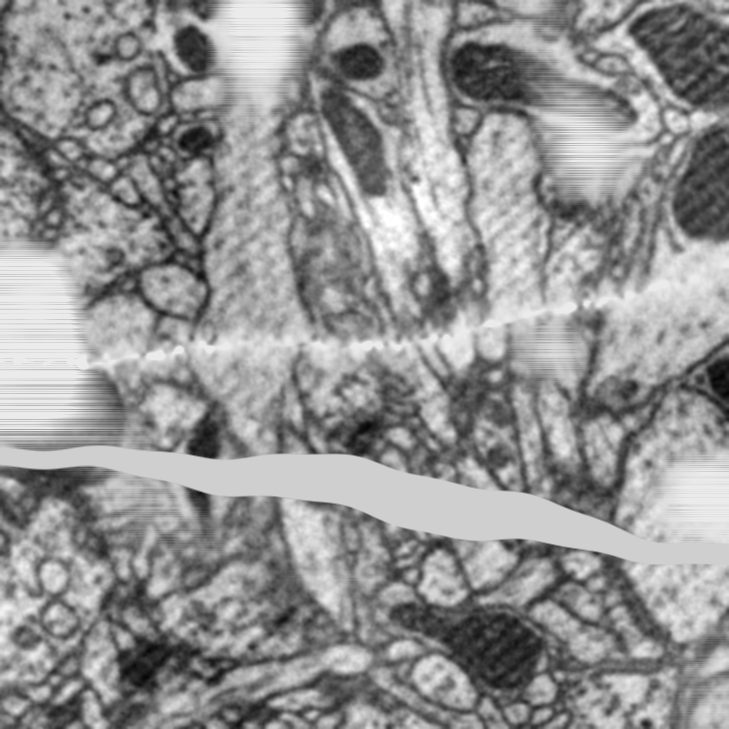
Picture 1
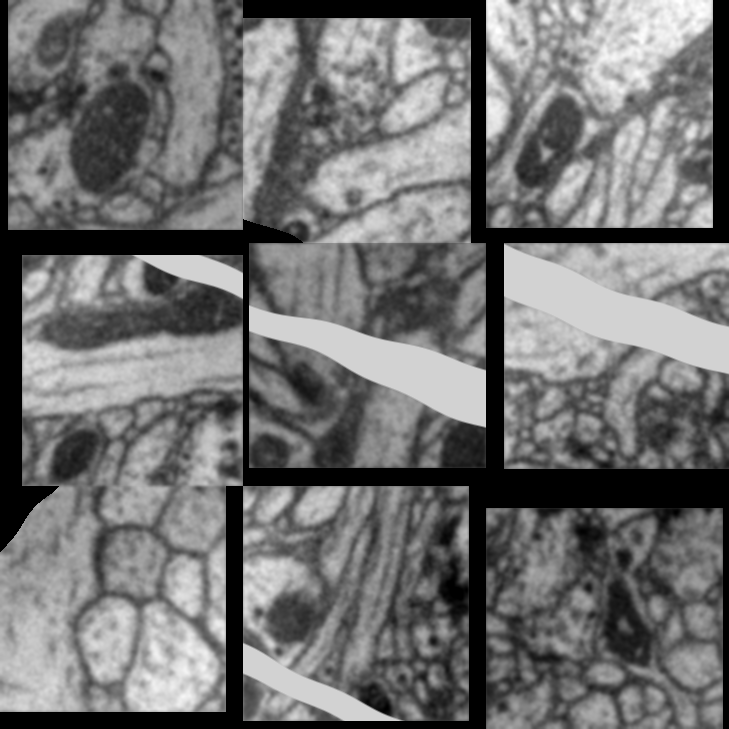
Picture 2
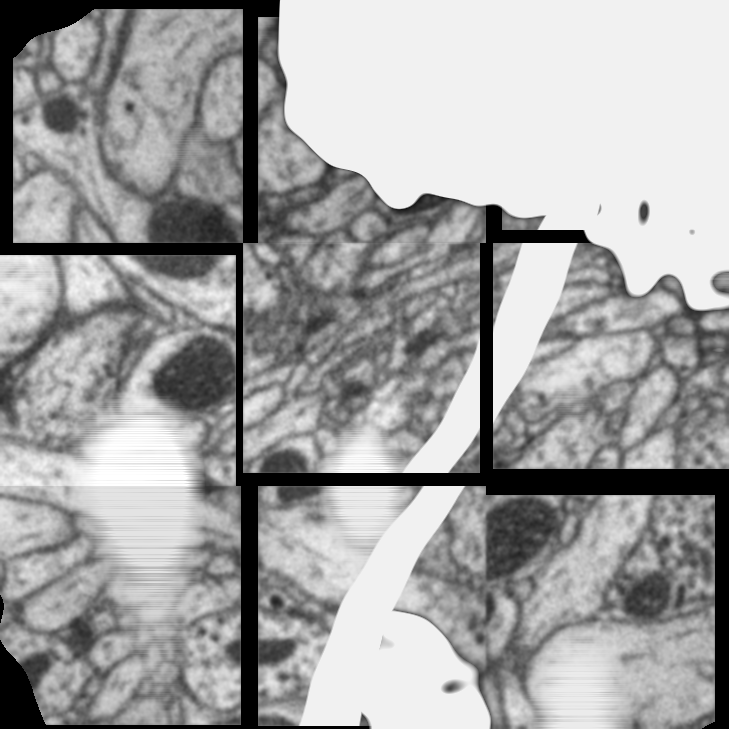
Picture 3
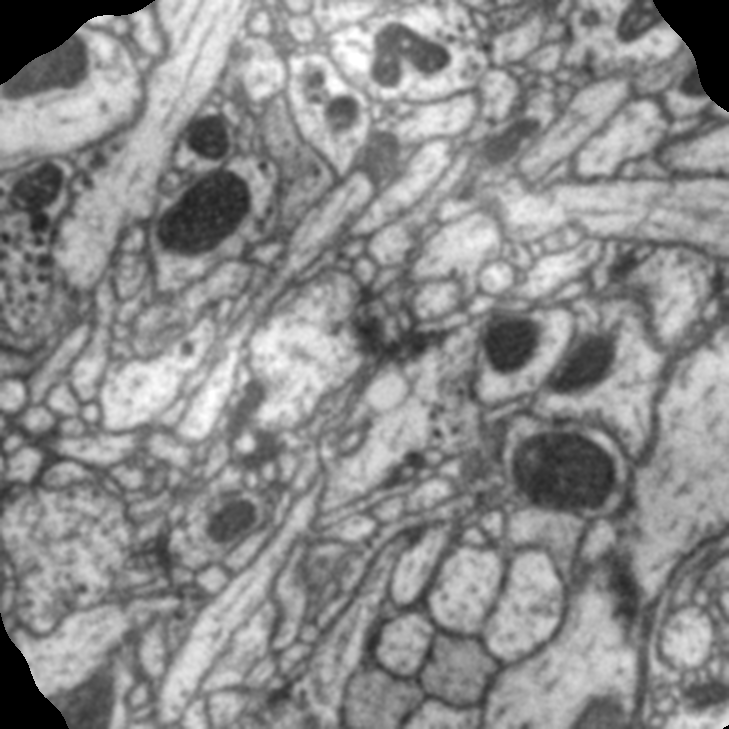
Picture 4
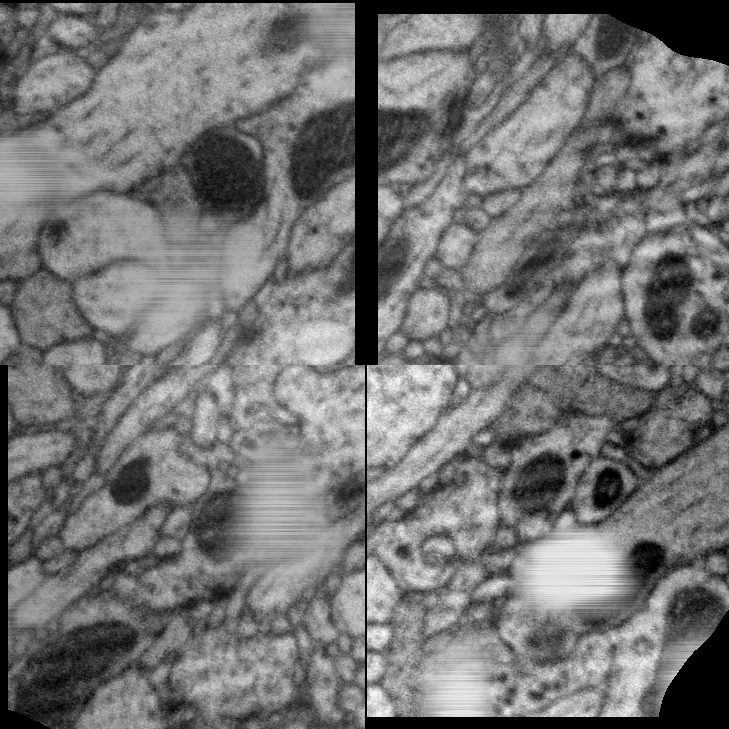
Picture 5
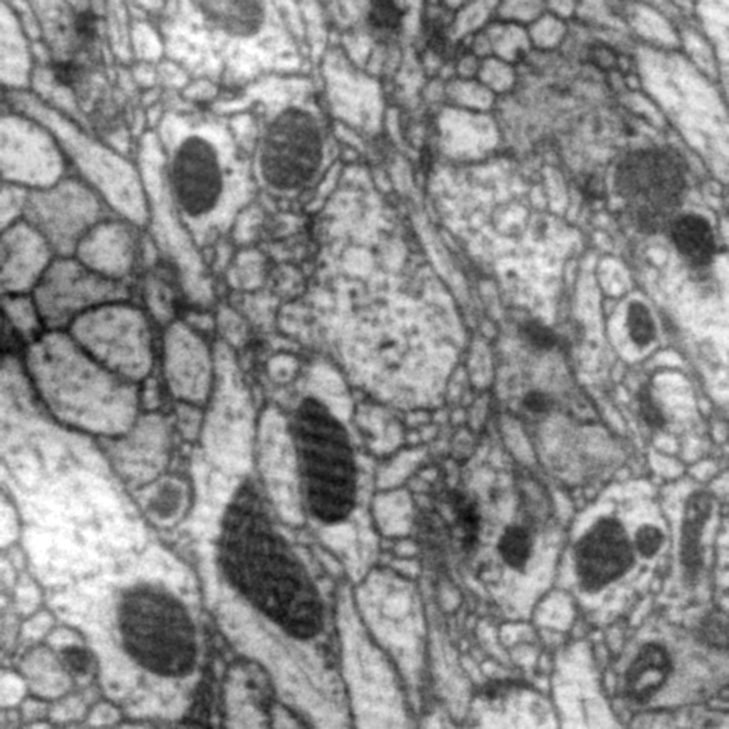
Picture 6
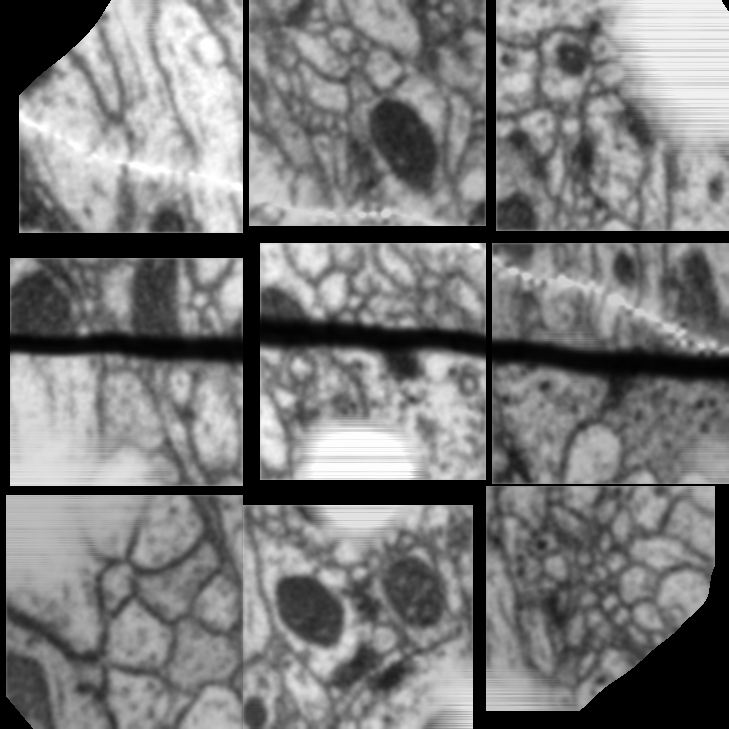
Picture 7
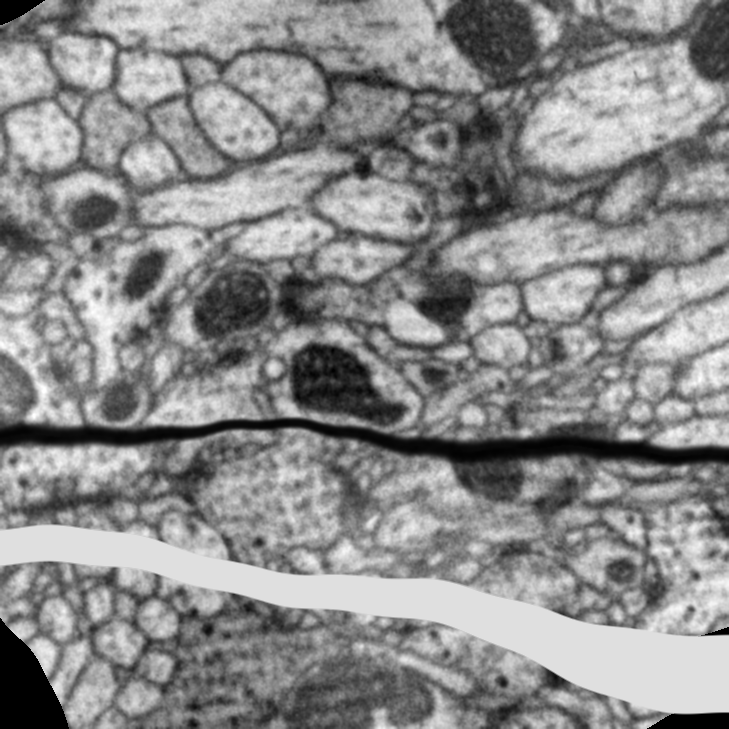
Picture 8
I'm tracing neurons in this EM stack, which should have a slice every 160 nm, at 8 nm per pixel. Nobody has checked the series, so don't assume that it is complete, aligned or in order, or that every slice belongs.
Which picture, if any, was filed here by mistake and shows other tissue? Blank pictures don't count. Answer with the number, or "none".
1

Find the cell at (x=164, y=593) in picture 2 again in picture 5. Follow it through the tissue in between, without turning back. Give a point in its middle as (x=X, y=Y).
(x=90, y=365)

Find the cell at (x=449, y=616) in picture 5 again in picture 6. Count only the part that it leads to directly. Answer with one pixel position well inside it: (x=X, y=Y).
(x=553, y=180)

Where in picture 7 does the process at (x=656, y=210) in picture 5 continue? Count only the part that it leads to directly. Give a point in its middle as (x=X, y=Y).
(x=383, y=71)

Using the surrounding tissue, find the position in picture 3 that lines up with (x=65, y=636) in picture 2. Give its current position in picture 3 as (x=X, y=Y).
(x=203, y=60)

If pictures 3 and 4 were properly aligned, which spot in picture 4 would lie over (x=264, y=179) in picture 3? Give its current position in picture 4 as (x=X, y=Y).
(x=490, y=546)

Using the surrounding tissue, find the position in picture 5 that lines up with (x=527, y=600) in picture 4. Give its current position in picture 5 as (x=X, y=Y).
(x=100, y=234)

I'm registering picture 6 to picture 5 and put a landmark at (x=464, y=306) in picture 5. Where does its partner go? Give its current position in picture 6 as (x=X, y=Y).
(x=415, y=465)

